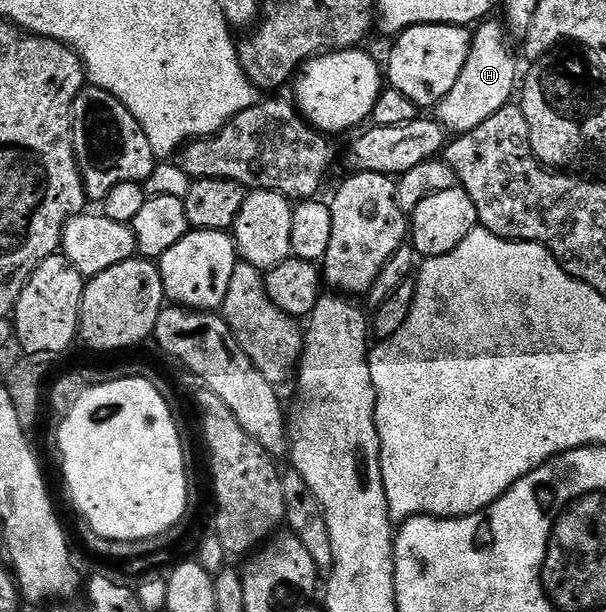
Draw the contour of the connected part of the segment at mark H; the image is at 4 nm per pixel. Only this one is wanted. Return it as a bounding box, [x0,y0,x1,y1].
[432,23,520,136]

